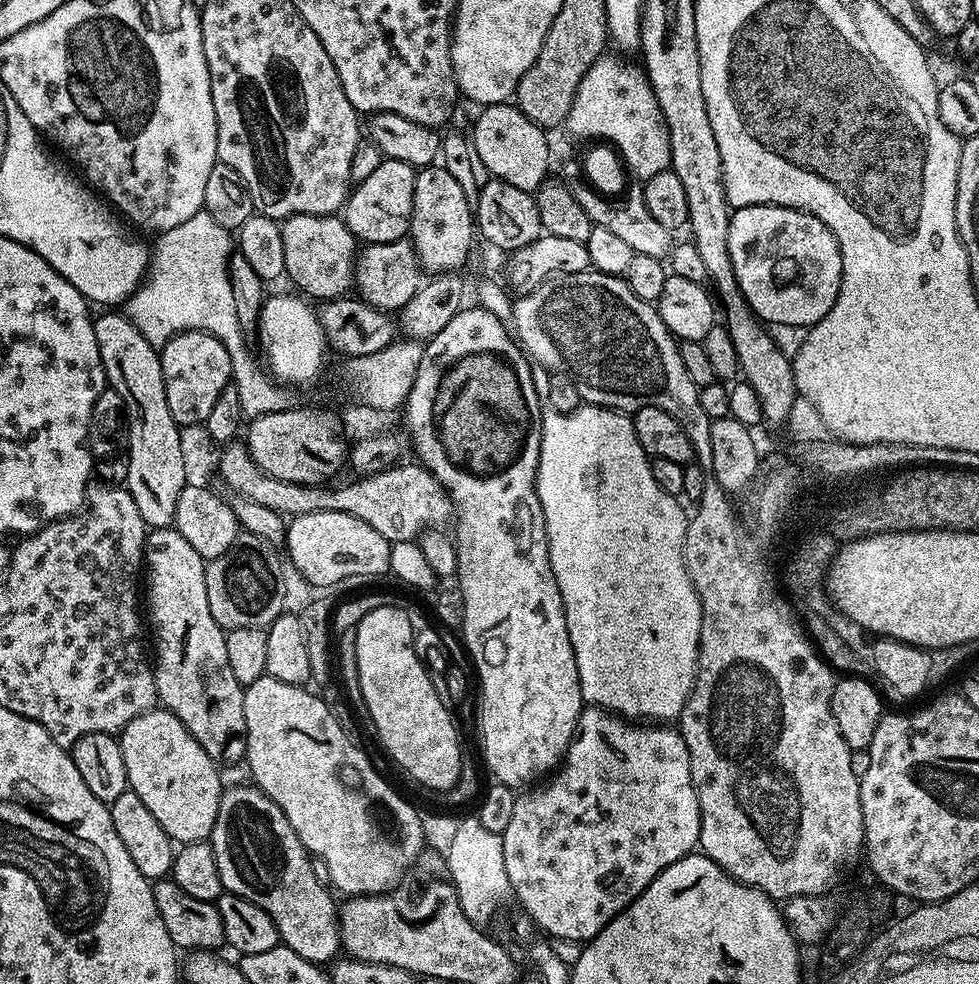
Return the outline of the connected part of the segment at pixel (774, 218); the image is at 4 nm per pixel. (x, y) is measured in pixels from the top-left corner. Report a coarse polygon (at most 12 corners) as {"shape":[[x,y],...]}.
{"shape":[[735,209],[728,249],[761,321],[811,326],[842,254],[817,216]]}

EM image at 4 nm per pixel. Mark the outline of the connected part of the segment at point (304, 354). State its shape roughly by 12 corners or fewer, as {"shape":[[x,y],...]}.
{"shape":[[269,295],[258,336],[284,382],[310,379],[326,353],[313,305]]}

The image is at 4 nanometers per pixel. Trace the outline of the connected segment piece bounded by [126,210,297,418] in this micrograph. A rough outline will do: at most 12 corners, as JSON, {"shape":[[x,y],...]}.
{"shape":[[203,210],[159,233],[126,315],[157,350],[210,332],[245,417],[284,412],[238,326],[229,229]]}

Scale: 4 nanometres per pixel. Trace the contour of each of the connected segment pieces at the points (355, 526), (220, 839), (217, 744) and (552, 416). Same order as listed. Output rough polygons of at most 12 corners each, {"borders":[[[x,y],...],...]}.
{"borders":[[[348,512],[291,517],[286,549],[323,590],[391,566],[391,543]],[[227,789],[210,843],[223,891],[318,965],[337,901],[286,814]],[[175,527],[144,541],[156,694],[213,758],[248,750],[244,688]],[[543,413],[536,493],[585,705],[672,722],[689,513],[632,416]]]}

